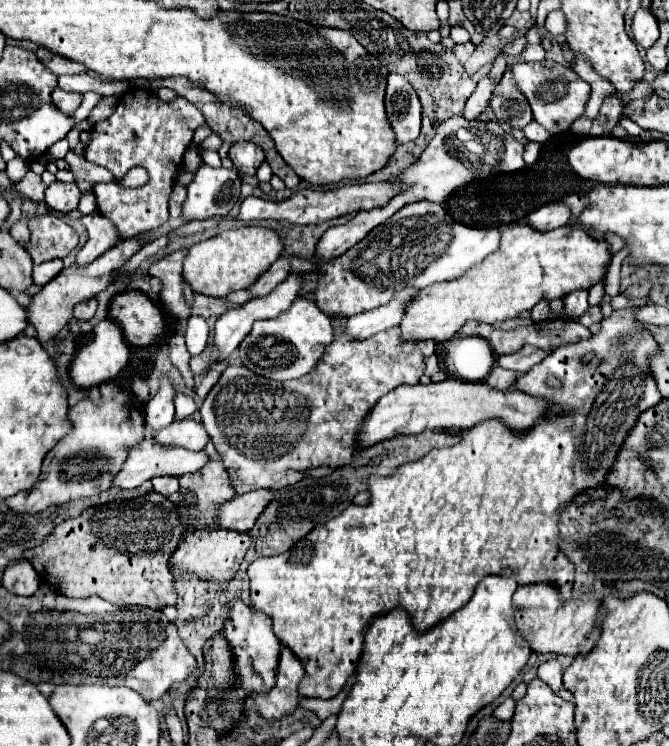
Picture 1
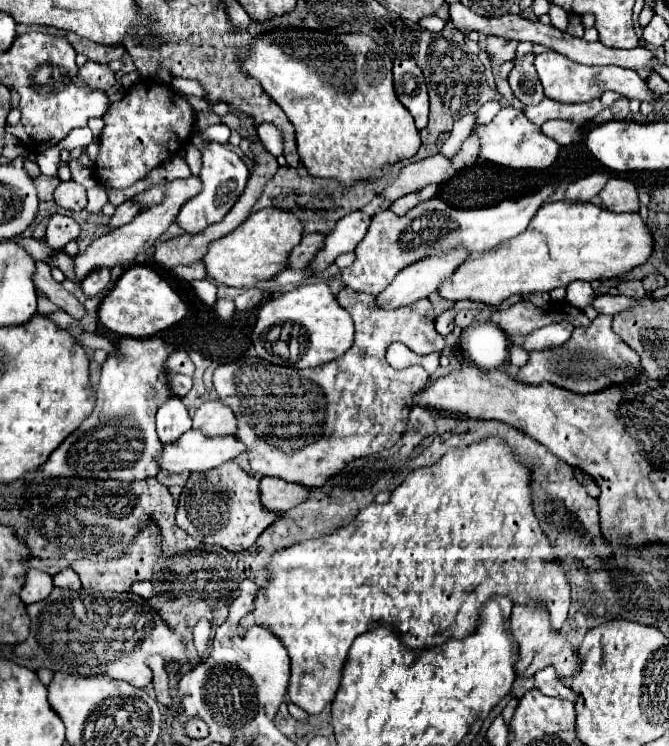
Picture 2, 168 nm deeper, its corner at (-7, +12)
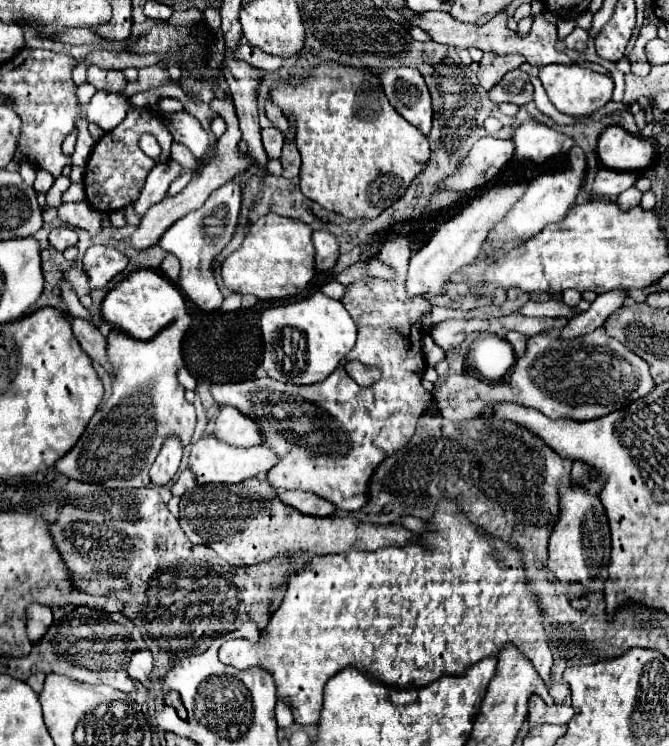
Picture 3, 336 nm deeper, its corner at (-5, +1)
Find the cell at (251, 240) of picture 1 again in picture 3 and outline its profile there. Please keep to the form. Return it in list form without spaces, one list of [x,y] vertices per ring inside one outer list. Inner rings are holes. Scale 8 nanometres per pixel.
[[[268,213],[250,225],[242,245],[222,263],[222,281],[232,293],[254,295],[258,299],[284,299],[300,293],[314,277],[312,229],[296,219]]]

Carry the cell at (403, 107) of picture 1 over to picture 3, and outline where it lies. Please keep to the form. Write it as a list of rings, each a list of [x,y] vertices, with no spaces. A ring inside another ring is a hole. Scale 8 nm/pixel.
[[[412,67],[384,69],[380,73],[380,79],[390,105],[404,119],[408,119],[408,123],[428,135],[432,127],[432,105],[420,71]]]

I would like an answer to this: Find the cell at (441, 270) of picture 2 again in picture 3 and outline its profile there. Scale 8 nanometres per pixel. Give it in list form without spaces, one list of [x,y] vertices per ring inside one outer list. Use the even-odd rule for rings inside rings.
[[[524,183],[522,185],[498,185],[492,189],[486,189],[480,197],[472,199],[458,215],[454,215],[448,223],[440,225],[438,231],[432,235],[432,239],[412,255],[408,277],[406,277],[406,293],[410,297],[446,295],[446,283],[450,281],[450,275],[476,261],[480,245],[486,239],[486,233],[498,219],[502,219],[502,215],[514,205],[514,199],[518,199],[518,195],[522,195],[524,189],[526,189]]]

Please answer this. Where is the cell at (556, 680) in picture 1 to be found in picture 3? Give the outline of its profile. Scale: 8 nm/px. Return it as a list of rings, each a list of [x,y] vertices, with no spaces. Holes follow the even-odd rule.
[[[538,695],[530,697],[528,719],[532,725],[538,723],[568,723],[576,711],[570,705],[546,705]]]

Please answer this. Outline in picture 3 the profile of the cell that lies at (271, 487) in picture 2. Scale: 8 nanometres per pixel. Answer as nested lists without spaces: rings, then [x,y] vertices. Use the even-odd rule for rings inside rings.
[[[282,491],[278,493],[278,499],[284,505],[290,505],[294,509],[298,509],[304,515],[312,515],[312,517],[326,517],[330,513],[334,513],[334,505],[314,493],[306,493],[306,491]]]

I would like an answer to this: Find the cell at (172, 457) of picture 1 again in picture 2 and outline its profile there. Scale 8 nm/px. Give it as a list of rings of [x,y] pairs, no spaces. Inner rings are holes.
[[[200,430],[186,432],[178,442],[162,448],[160,466],[168,472],[206,472],[244,452],[236,436],[204,436]]]

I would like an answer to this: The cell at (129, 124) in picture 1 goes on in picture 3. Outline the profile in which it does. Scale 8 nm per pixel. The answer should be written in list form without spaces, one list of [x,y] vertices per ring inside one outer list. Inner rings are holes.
[[[130,107],[126,119],[114,131],[104,133],[104,137],[96,143],[96,147],[92,151],[92,159],[88,159],[88,163],[86,163],[86,171],[84,171],[86,199],[94,209],[98,209],[102,213],[112,213],[112,211],[122,209],[128,203],[134,203],[134,199],[138,199],[138,191],[142,191],[148,173],[156,165],[156,161],[150,159],[148,155],[144,155],[144,151],[138,147],[138,141],[144,133],[154,135],[156,141],[160,143],[160,147],[162,147],[160,161],[164,163],[170,159],[170,145],[174,139],[172,139],[172,133],[168,131],[164,119],[160,119],[156,115],[156,111],[150,107]]]

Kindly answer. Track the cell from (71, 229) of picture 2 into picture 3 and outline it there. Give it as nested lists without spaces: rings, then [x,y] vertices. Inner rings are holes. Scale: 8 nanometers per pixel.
[[[58,227],[58,229],[52,229],[50,231],[50,245],[58,251],[58,253],[64,253],[68,247],[74,247],[78,243],[78,235],[72,227]]]

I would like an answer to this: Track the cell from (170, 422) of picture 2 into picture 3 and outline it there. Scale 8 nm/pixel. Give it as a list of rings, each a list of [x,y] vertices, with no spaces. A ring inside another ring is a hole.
[[[176,433],[166,435],[164,445],[162,445],[152,469],[150,469],[152,483],[156,483],[156,485],[168,483],[174,477],[174,473],[178,471],[182,453],[184,453],[184,443],[180,441],[180,437]]]

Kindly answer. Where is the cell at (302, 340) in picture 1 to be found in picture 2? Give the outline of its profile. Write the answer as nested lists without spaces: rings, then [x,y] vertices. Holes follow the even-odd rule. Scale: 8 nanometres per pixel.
[[[314,282],[270,298],[258,312],[252,342],[258,356],[270,364],[316,368],[342,356],[352,346],[354,322],[338,304],[330,286],[326,282]]]

